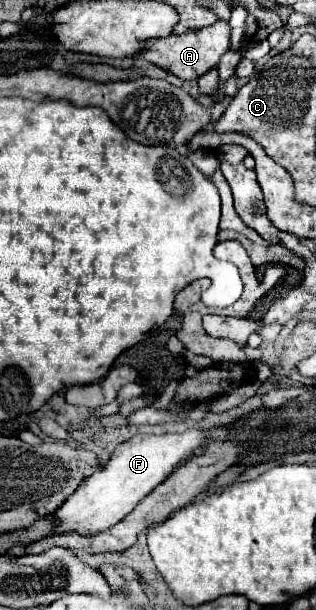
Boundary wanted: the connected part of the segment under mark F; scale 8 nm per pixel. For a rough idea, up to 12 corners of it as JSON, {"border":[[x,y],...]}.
{"border":[[213,429],[135,435],[53,513],[89,537],[133,511]]}

